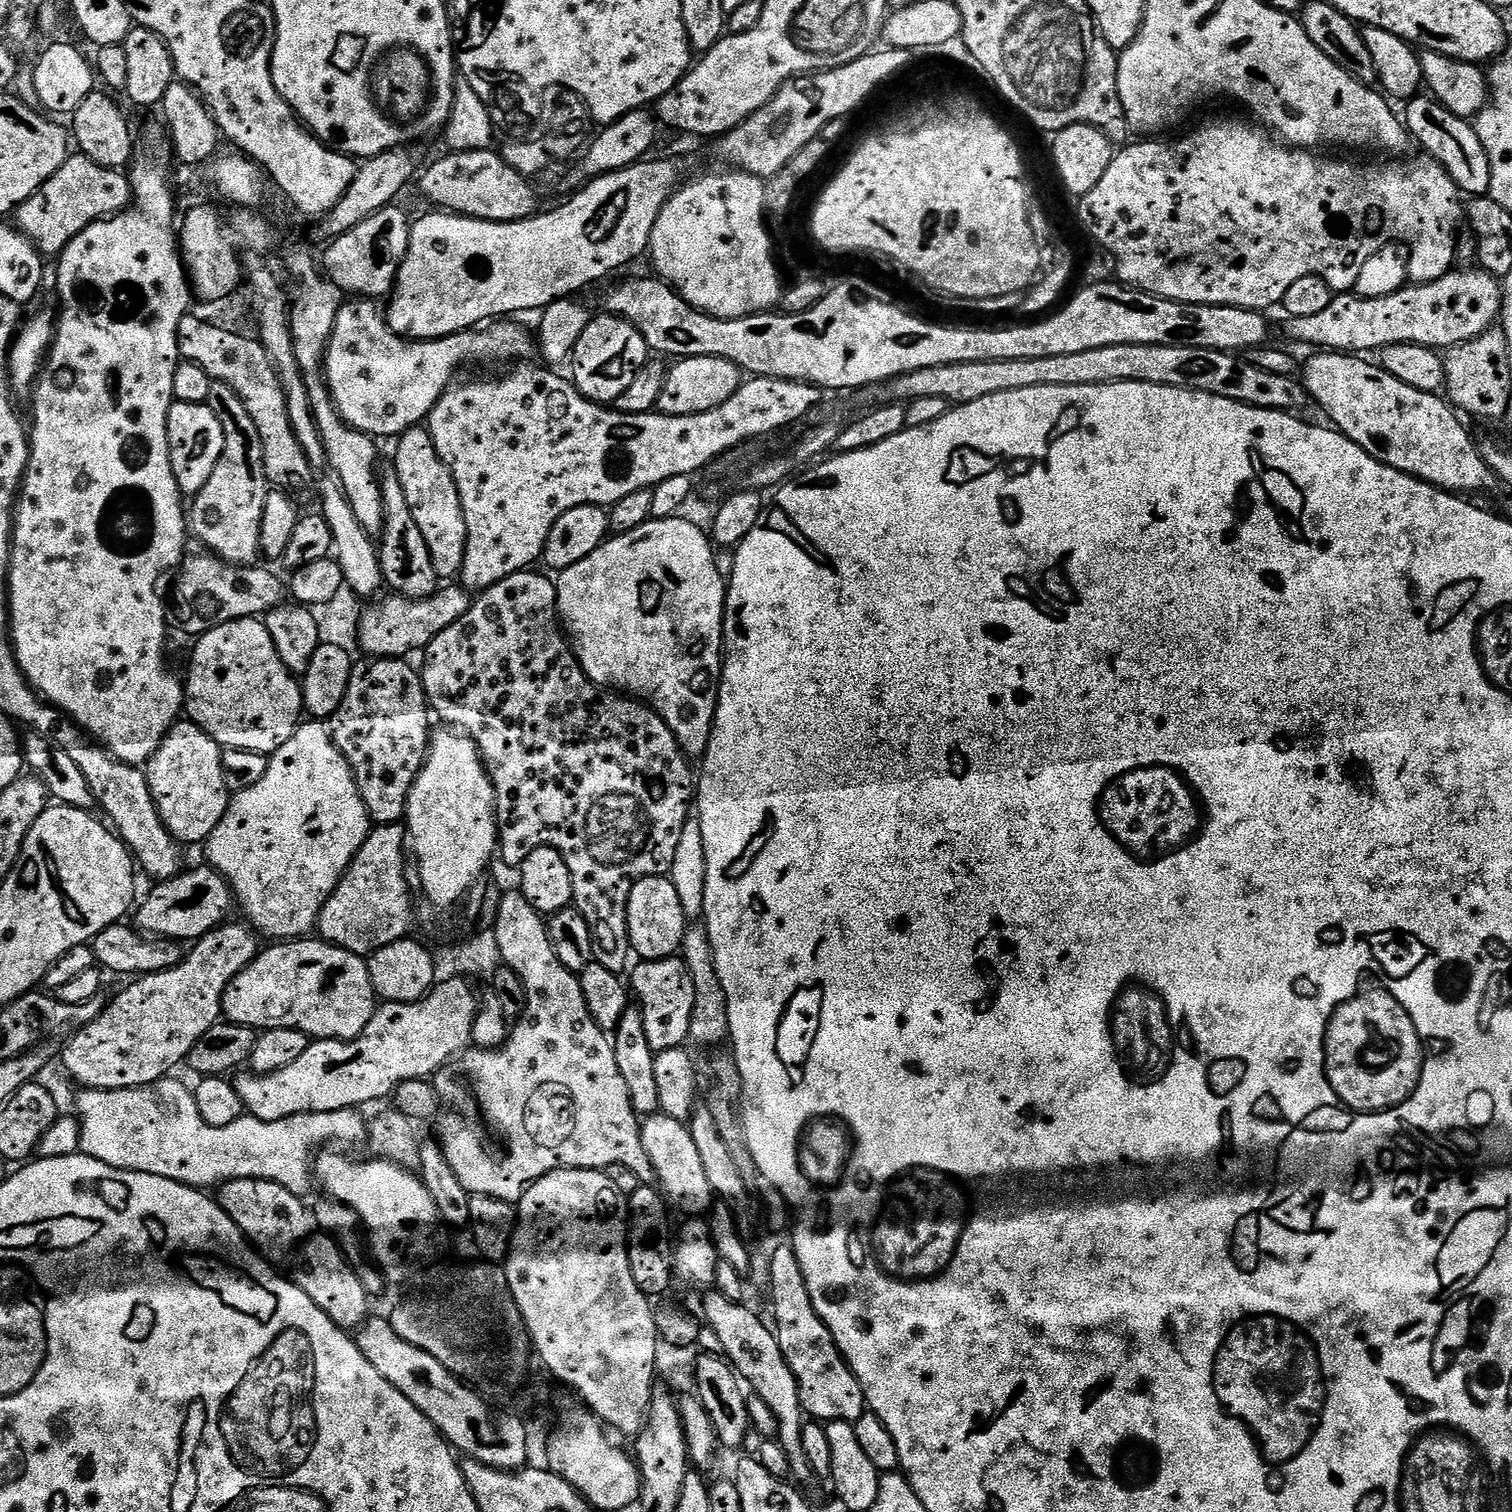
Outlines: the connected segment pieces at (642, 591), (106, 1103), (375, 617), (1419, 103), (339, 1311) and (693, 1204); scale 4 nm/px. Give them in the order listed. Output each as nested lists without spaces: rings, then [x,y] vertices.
[[[683,515],[662,516],[647,520],[642,526],[638,526],[629,532],[613,535],[594,550],[582,562],[574,562],[574,566],[563,569],[560,577],[555,577],[556,585],[556,611],[558,619],[566,633],[567,639],[572,645],[572,651],[576,653],[576,661],[582,666],[582,670],[591,680],[600,685],[604,690],[615,690],[620,694],[627,694],[648,705],[652,711],[658,713],[662,722],[670,726],[676,741],[680,743],[680,749],[689,758],[702,758],[708,749],[712,723],[716,717],[716,701],[720,699],[720,686],[722,683],[722,657],[724,654],[724,598],[726,595],[726,582],[719,577],[715,566],[716,552],[709,533],[704,532],[696,524],[683,520]]]
[[[167,1084],[163,1085],[165,1105],[148,1088],[123,1088],[109,1092],[81,1091],[81,1096],[76,1100],[77,1110],[75,1109],[82,1126],[80,1152],[98,1162],[106,1162],[106,1166],[154,1174],[158,1178],[170,1178],[179,1184],[189,1184],[191,1188],[212,1190],[231,1180],[254,1178],[269,1180],[290,1190],[290,1194],[304,1198],[314,1188],[314,1153],[325,1146],[356,1144],[359,1140],[361,1143],[368,1134],[366,1116],[363,1116],[363,1111],[355,1108],[294,1114],[278,1122],[265,1122],[256,1116],[245,1114],[238,1118],[238,1122],[230,1122],[230,1126],[206,1126],[206,1122],[202,1122],[202,1114],[198,1114],[198,1102],[193,1089],[183,1088],[180,1084]]]
[[[458,584],[445,585],[426,600],[408,600],[403,596],[391,595],[383,609],[367,607],[361,613],[359,649],[370,654],[369,657],[383,659],[405,657],[411,649],[421,651],[442,630],[464,616],[471,603],[471,593]]]
[[[1417,94],[1407,101],[1406,127],[1411,139],[1421,144],[1423,151],[1439,162],[1450,174],[1461,193],[1475,198],[1487,193],[1490,186],[1490,158],[1478,138],[1475,127],[1460,116],[1450,114],[1435,98]]]
[[[309,1236],[294,1259],[296,1269],[290,1272],[291,1279],[308,1295],[309,1301],[314,1302],[314,1306],[329,1316],[341,1330],[359,1329],[369,1319],[370,1297],[366,1286],[362,1286],[362,1278],[358,1278],[353,1261],[345,1256],[344,1249],[335,1236]]]
[[[653,1114],[641,1123],[640,1137],[646,1150],[646,1158],[650,1158],[650,1166],[656,1172],[656,1184],[664,1193],[669,1205],[676,1207],[677,1204],[682,1211],[688,1212],[684,1214],[692,1218],[711,1213],[714,1208],[714,1193],[710,1181],[706,1179],[702,1157],[698,1155],[698,1149],[694,1146],[694,1138],[687,1123],[663,1114]]]

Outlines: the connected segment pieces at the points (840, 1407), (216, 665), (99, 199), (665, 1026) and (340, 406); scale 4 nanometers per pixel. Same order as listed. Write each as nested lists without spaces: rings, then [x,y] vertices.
[[[784,1242],[776,1249],[771,1249],[768,1261],[770,1282],[766,1292],[772,1295],[776,1341],[798,1382],[800,1407],[816,1422],[841,1420],[855,1424],[866,1410],[862,1386],[852,1373],[852,1368],[844,1361],[826,1322],[822,1322],[818,1310],[814,1310],[810,1290],[806,1290],[806,1278],[802,1278],[802,1266],[798,1266],[798,1254],[791,1243]]]
[[[263,619],[231,620],[199,637],[195,644],[192,673],[186,676],[187,719],[206,730],[224,750],[237,748],[271,754],[286,746],[302,723],[304,694],[301,681],[282,662]]]
[[[72,154],[64,165],[14,213],[14,224],[44,258],[59,257],[64,248],[95,220],[106,220],[133,203],[127,175],[98,166],[89,156]]]
[[[668,956],[665,960],[640,960],[637,965],[636,969],[631,969],[630,992],[644,1019],[646,1042],[650,1042],[653,1053],[681,1047],[689,1039],[690,1018],[694,1014],[694,982],[690,982],[690,970],[686,970],[683,959],[676,956]]]
[[[352,298],[341,308],[336,325],[334,326],[334,334],[332,341],[328,347],[328,357],[324,360],[326,375],[328,378],[328,388],[332,391],[332,400],[336,403],[336,410],[340,417],[345,420],[352,428],[364,432],[373,438],[381,438],[380,436],[392,436],[398,438],[407,428],[414,428],[423,425],[427,421],[428,415],[434,410],[434,406],[444,397],[444,393],[453,387],[454,381],[457,379],[456,368],[460,368],[463,364],[480,364],[483,360],[508,360],[511,356],[524,356],[520,358],[528,358],[531,352],[534,352],[534,340],[528,337],[528,332],[518,325],[512,324],[516,322],[492,322],[487,326],[477,327],[475,330],[467,332],[456,332],[452,336],[444,336],[441,340],[409,340],[403,336],[399,336],[393,328],[388,324],[385,313],[383,311],[376,312],[377,301],[372,298]]]

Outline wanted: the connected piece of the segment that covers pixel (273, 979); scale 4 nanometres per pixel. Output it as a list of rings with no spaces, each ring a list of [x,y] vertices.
[[[297,938],[265,947],[230,982],[224,995],[223,1019],[257,1030],[296,1028],[318,1040],[361,1036],[378,1007],[367,959],[323,939],[312,939]]]

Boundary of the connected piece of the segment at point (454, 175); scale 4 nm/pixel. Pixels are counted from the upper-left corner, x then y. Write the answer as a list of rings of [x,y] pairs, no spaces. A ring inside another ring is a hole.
[[[483,148],[473,152],[448,152],[441,160],[436,160],[428,169],[423,169],[418,185],[429,200],[429,205],[440,210],[447,210],[461,216],[472,216],[475,220],[493,220],[494,222],[514,222],[527,220],[529,216],[537,215],[536,192],[531,188],[529,177],[515,172],[505,162],[501,153],[496,150]]]

